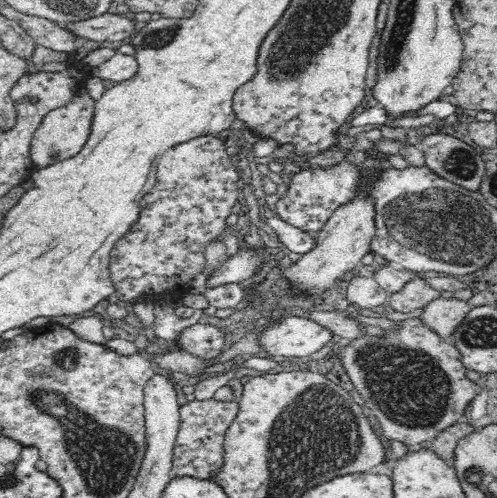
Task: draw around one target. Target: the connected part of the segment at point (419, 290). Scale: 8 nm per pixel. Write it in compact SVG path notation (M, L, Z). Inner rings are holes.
M415 277L406 282L400 290L389 293L387 303L400 312L410 312L415 308L424 308L438 296L440 296L439 290L432 288L424 279Z

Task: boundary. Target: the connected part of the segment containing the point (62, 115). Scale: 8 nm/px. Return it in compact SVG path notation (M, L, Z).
M83 86L74 94L70 104L64 108L47 112L42 116L42 120L40 120L40 124L31 138L30 148L28 148L28 159L30 159L34 170L62 162L62 160L66 160L82 150L86 144L87 136L90 134L94 104L95 100L89 94L89 90Z

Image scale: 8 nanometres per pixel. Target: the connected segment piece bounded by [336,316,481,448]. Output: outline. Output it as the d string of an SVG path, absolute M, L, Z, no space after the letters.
M421 317L396 321L395 328L384 329L380 336L361 335L350 344L340 346L336 358L344 366L354 387L364 399L365 406L380 422L386 437L401 440L409 448L427 446L446 426L462 419L464 408L481 391L476 382L466 378L466 369L461 363L460 351L449 340L442 339L440 333L430 328Z

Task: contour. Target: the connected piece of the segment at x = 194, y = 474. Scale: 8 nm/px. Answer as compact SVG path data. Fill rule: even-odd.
M194 400L181 407L181 424L172 456L171 481L182 477L209 481L222 464L222 442L227 428L238 412L238 403L234 401Z

